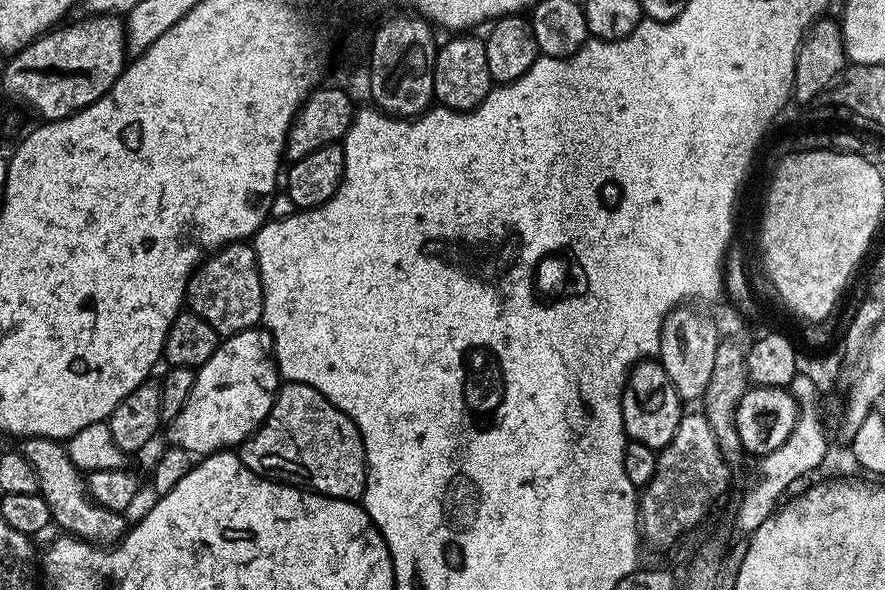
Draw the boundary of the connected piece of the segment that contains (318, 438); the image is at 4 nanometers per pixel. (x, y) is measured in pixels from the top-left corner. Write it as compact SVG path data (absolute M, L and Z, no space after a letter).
M284 382L280 385L270 414L251 437L239 445L238 455L241 462L253 472L269 478L287 478L305 490L311 490L339 500L359 501L366 490L368 463L362 434L358 426L338 406L334 406L314 386Z

